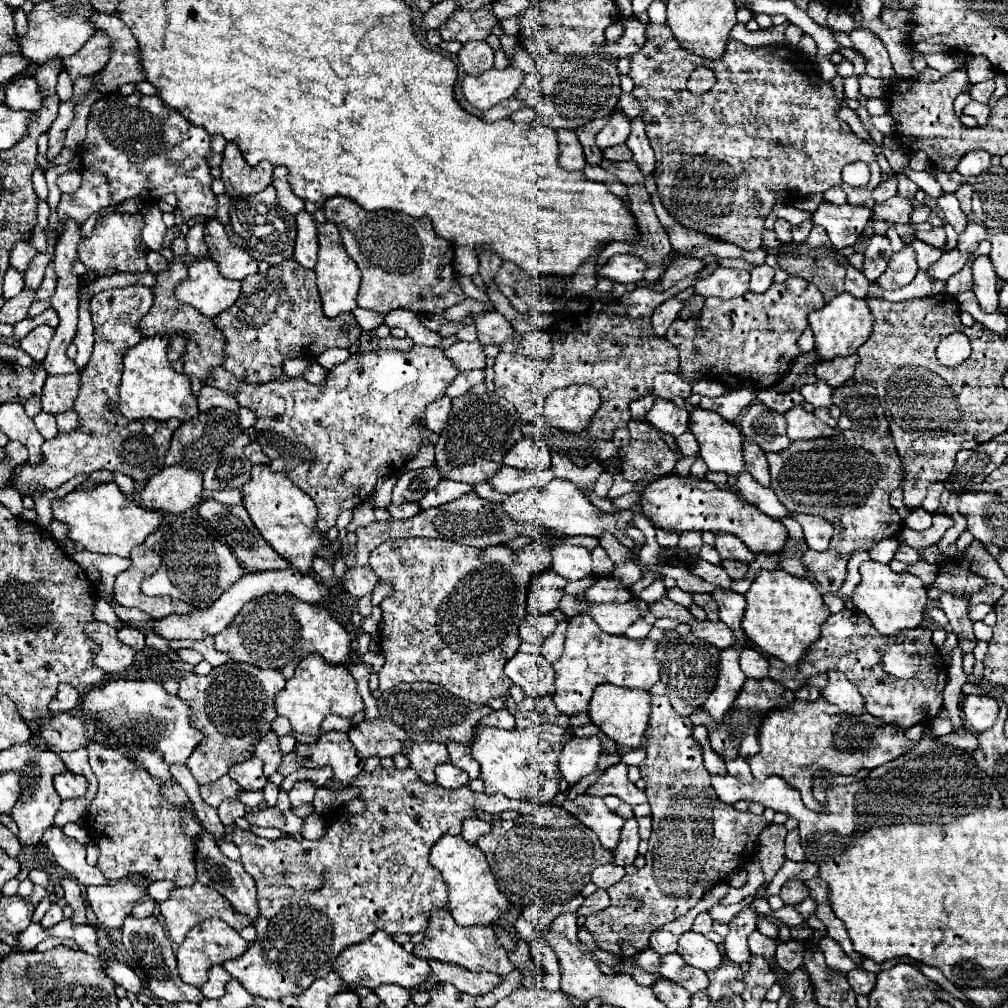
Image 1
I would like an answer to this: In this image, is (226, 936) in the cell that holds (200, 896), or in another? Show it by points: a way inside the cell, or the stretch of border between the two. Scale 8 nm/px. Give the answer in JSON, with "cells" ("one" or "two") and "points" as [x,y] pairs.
{"cells":"two","points":[[176,946],[180,946],[184,942],[188,931],[192,927],[211,918],[225,921],[234,931],[240,932]]}

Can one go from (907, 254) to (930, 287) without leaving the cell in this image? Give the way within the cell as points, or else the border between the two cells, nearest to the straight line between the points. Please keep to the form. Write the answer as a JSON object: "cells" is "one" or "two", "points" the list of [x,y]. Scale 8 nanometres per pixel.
{"cells":"two","points":[[876,282],[880,287],[882,287],[882,289],[895,291],[896,289],[901,289],[902,287],[912,283],[919,269]]}

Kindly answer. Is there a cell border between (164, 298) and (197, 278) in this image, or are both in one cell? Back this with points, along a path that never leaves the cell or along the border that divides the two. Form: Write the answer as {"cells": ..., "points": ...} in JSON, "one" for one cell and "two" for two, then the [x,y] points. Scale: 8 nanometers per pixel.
{"cells":"two","points":[[187,265],[187,279],[181,280],[176,285],[176,297],[180,300],[180,303],[192,306],[196,311],[212,319]]}

